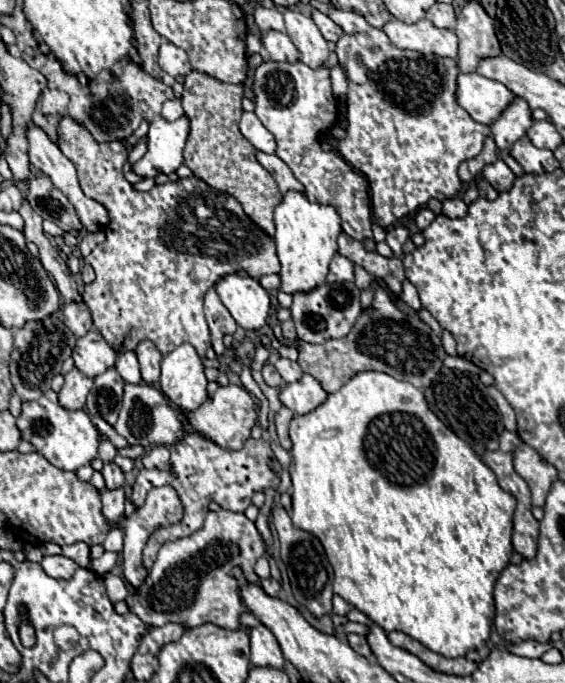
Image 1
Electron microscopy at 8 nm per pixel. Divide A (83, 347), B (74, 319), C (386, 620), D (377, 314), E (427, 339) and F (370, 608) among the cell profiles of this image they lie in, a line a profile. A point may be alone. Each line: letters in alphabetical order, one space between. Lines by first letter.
A
B
C F
D E

